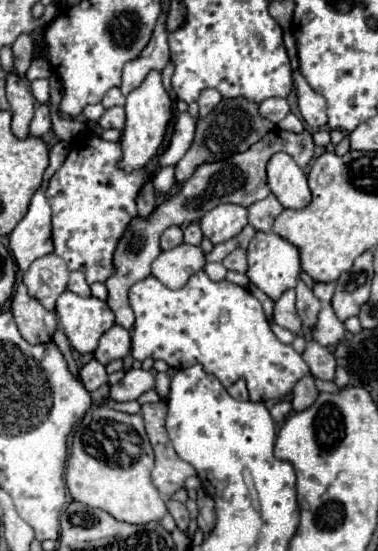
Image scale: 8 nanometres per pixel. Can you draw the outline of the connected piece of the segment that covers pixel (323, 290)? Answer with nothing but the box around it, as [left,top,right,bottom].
[313,282,335,302]

